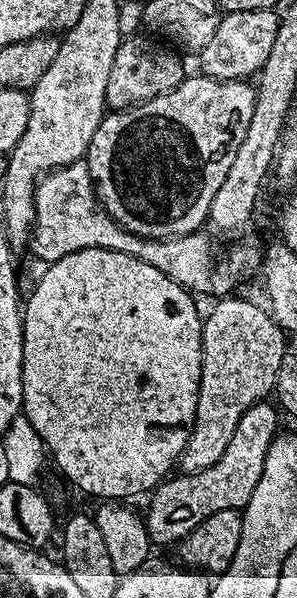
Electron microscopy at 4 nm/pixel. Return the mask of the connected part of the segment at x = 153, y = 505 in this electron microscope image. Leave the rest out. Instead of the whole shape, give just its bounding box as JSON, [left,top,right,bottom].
[146,401,281,545]

